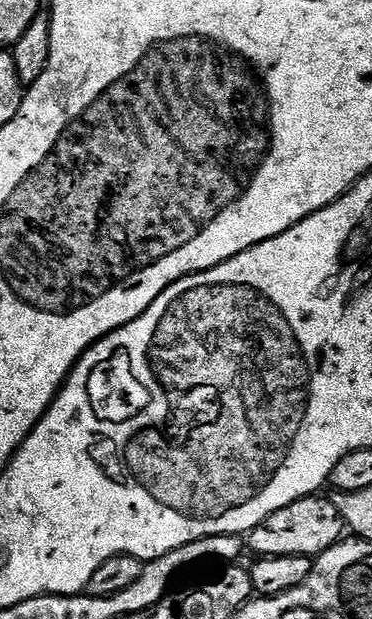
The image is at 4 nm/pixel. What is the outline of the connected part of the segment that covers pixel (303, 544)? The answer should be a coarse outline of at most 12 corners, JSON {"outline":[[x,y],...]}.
{"outline":[[322,495],[270,513],[248,534],[255,558],[309,557],[343,540]]}

